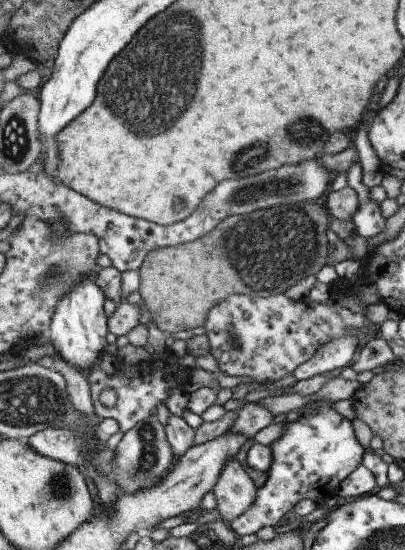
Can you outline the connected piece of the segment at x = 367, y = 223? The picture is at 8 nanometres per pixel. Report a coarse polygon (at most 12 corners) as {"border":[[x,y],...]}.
{"border":[[360,164],[349,166],[346,184],[356,192],[350,216],[353,234],[373,238],[383,232],[379,203],[361,182]]}

